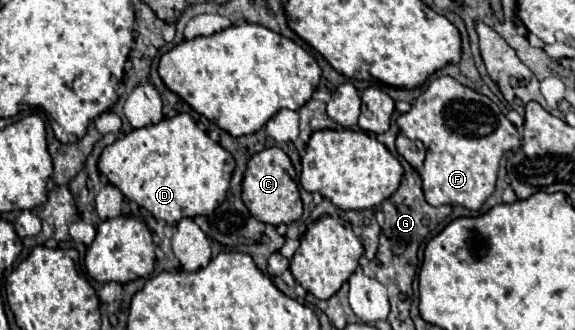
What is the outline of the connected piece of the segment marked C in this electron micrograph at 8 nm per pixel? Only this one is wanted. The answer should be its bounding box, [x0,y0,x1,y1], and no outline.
[241,148,303,224]

